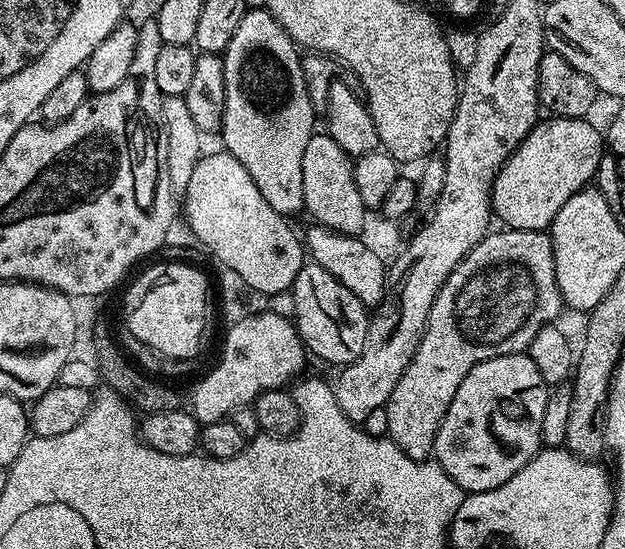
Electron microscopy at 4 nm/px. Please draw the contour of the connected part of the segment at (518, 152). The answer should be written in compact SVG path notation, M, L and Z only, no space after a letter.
M553 117L540 120L529 131L525 140L509 155L509 159L499 170L491 188L491 211L509 229L546 230L553 223L557 211L565 207L567 200L577 191L588 188L596 180L599 160L605 152L605 137L590 125L590 120L582 117Z

